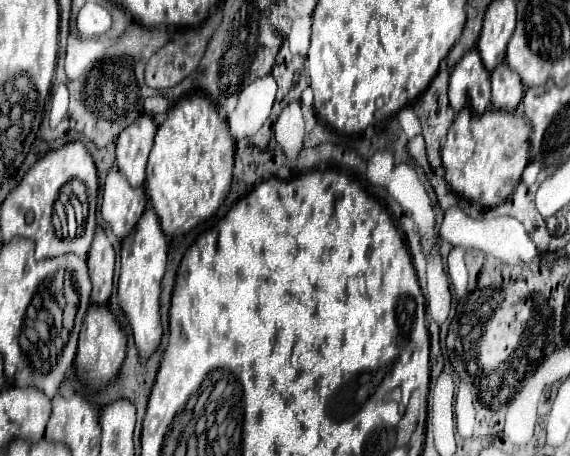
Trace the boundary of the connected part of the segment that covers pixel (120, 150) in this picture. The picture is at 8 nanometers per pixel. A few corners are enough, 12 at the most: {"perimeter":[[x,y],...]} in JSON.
{"perimeter":[[144,112],[116,140],[114,164],[132,186],[144,184],[156,128]]}

